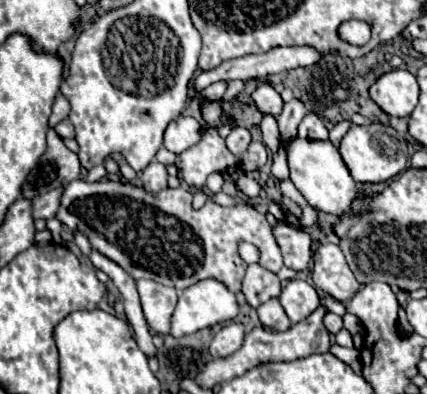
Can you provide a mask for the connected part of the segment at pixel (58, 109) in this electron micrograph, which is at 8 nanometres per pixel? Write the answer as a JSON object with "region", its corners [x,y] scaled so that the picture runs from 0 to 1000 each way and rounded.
{"region":[[[136,241],[122,272],[122,292],[117,292],[117,322],[126,322],[136,307],[155,302],[164,292],[164,261],[159,251],[150,251],[150,241]]]}

